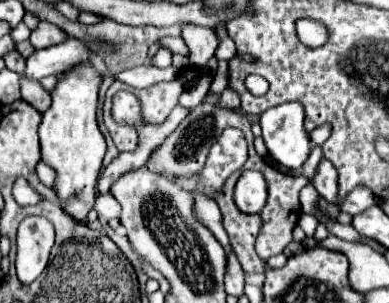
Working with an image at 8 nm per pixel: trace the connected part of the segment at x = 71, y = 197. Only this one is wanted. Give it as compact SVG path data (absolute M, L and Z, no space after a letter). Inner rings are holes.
M79 65L73 71L65 73L63 79L51 91L53 103L43 113L43 121L39 125L41 161L53 167L57 175L53 189L59 197L61 209L79 223L87 223L87 215L93 209L95 185L107 149L95 117L99 83L101 83L99 71L97 67L91 65Z

